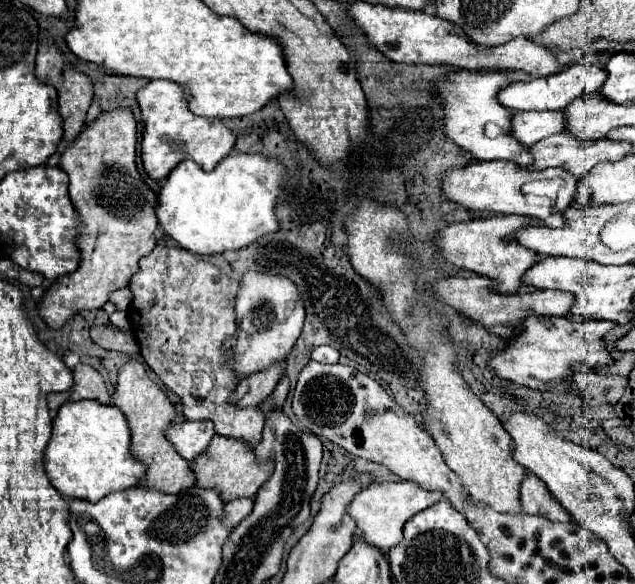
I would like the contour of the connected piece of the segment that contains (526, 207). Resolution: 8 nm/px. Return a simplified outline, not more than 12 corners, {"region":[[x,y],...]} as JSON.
{"region":[[475,162],[443,176],[449,200],[469,210],[519,214],[563,228],[549,198],[523,194],[529,180],[579,178],[563,168],[525,170]]}

